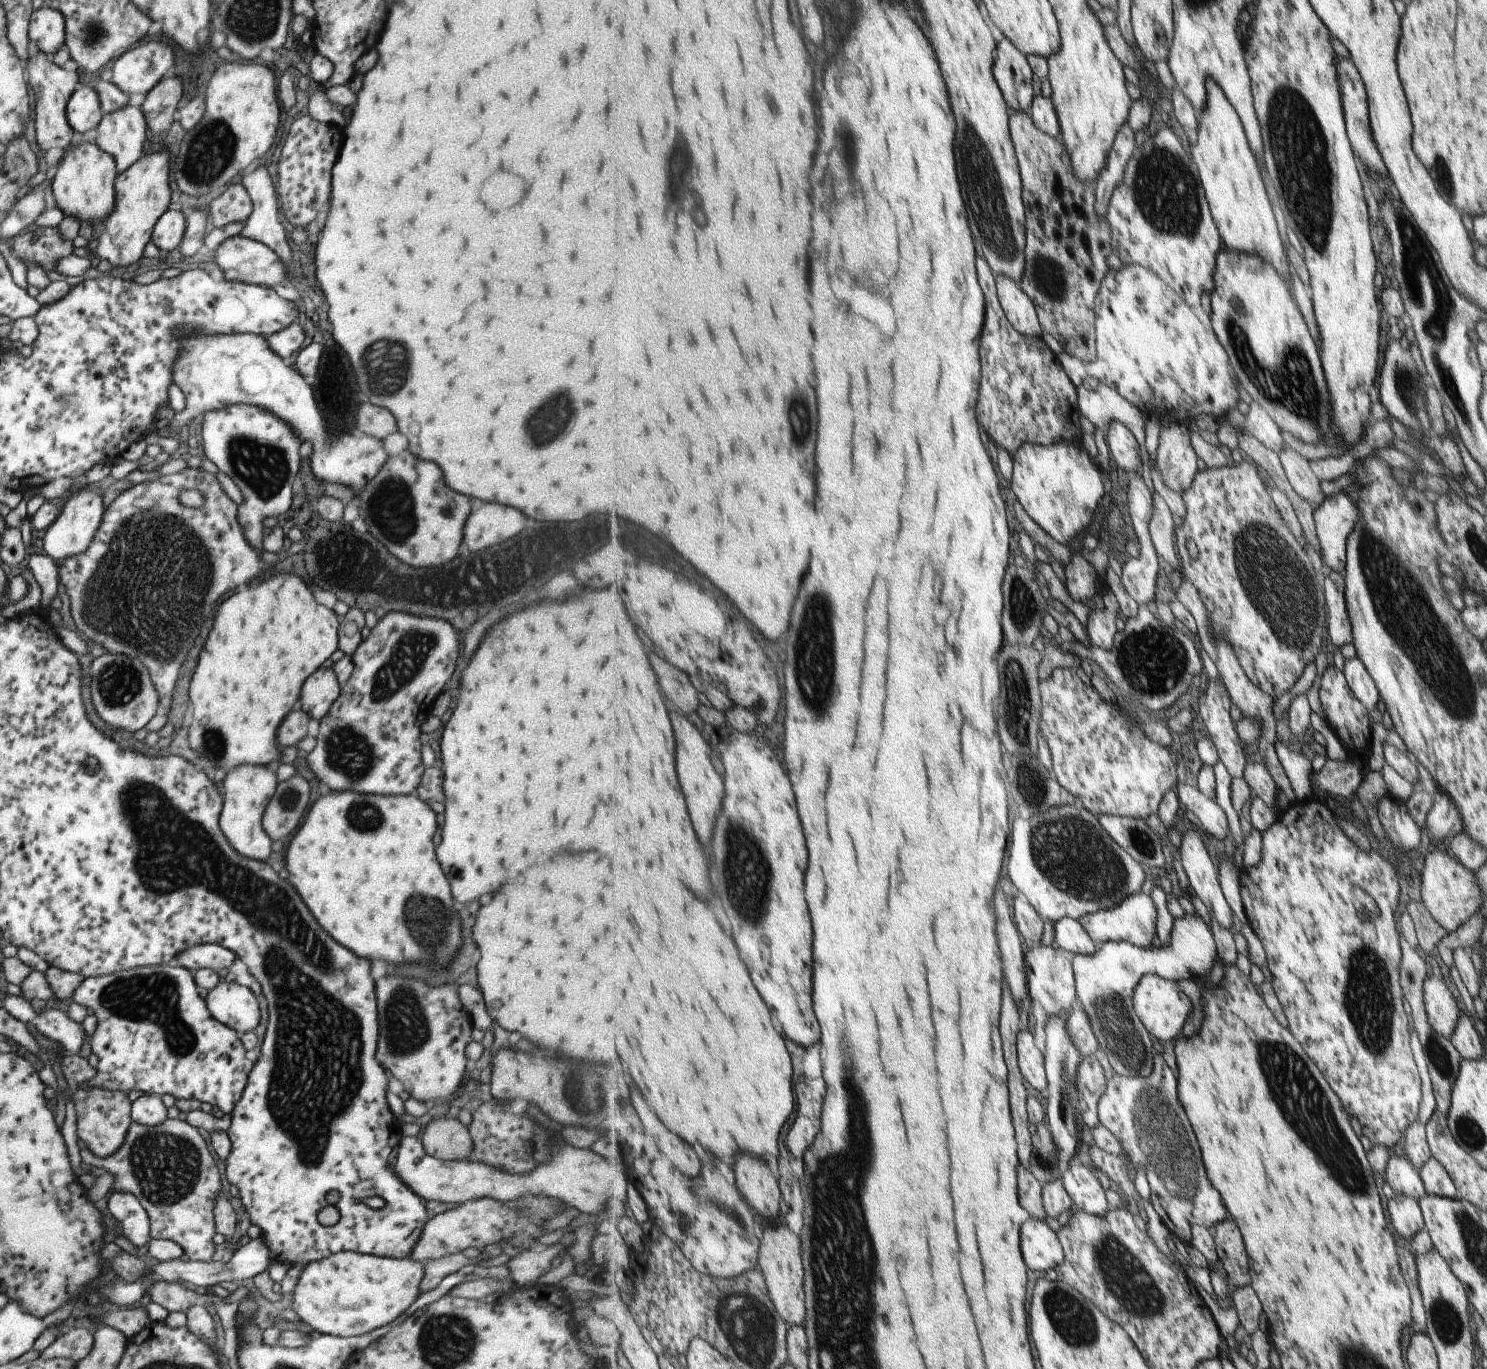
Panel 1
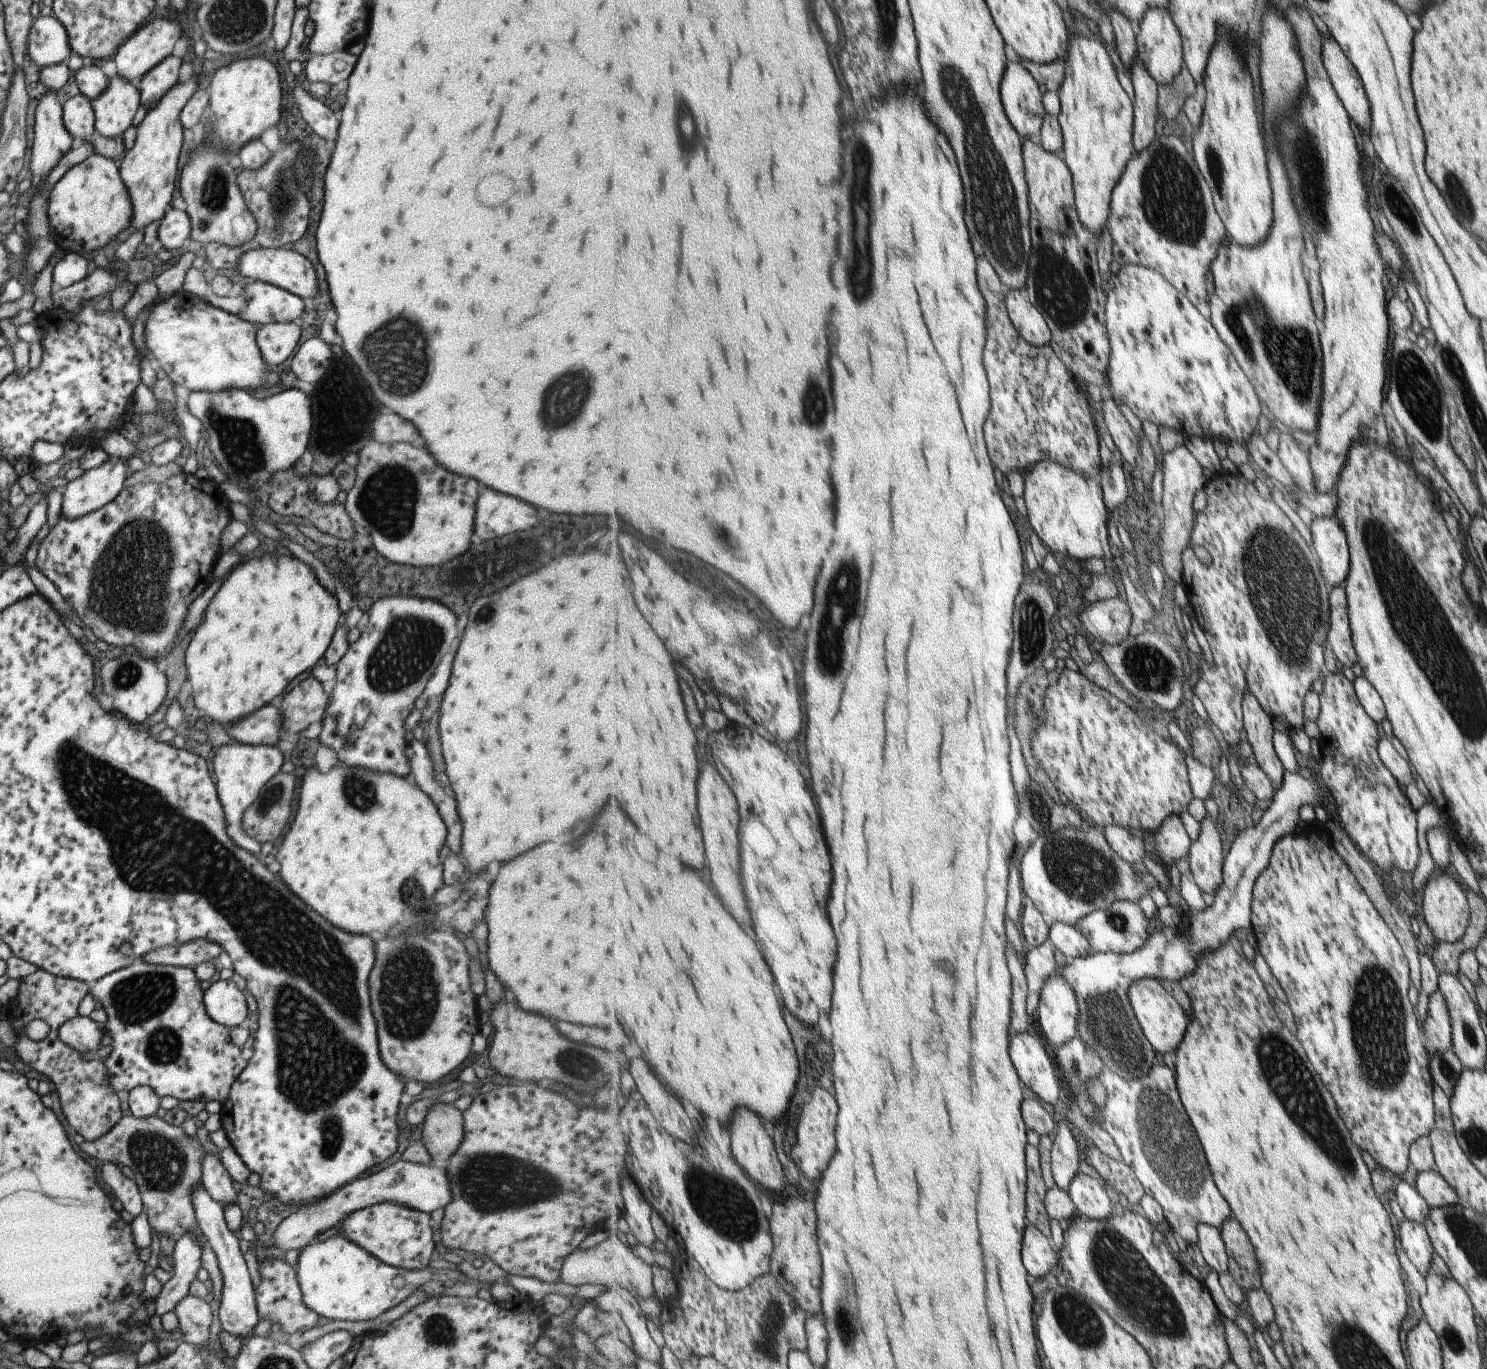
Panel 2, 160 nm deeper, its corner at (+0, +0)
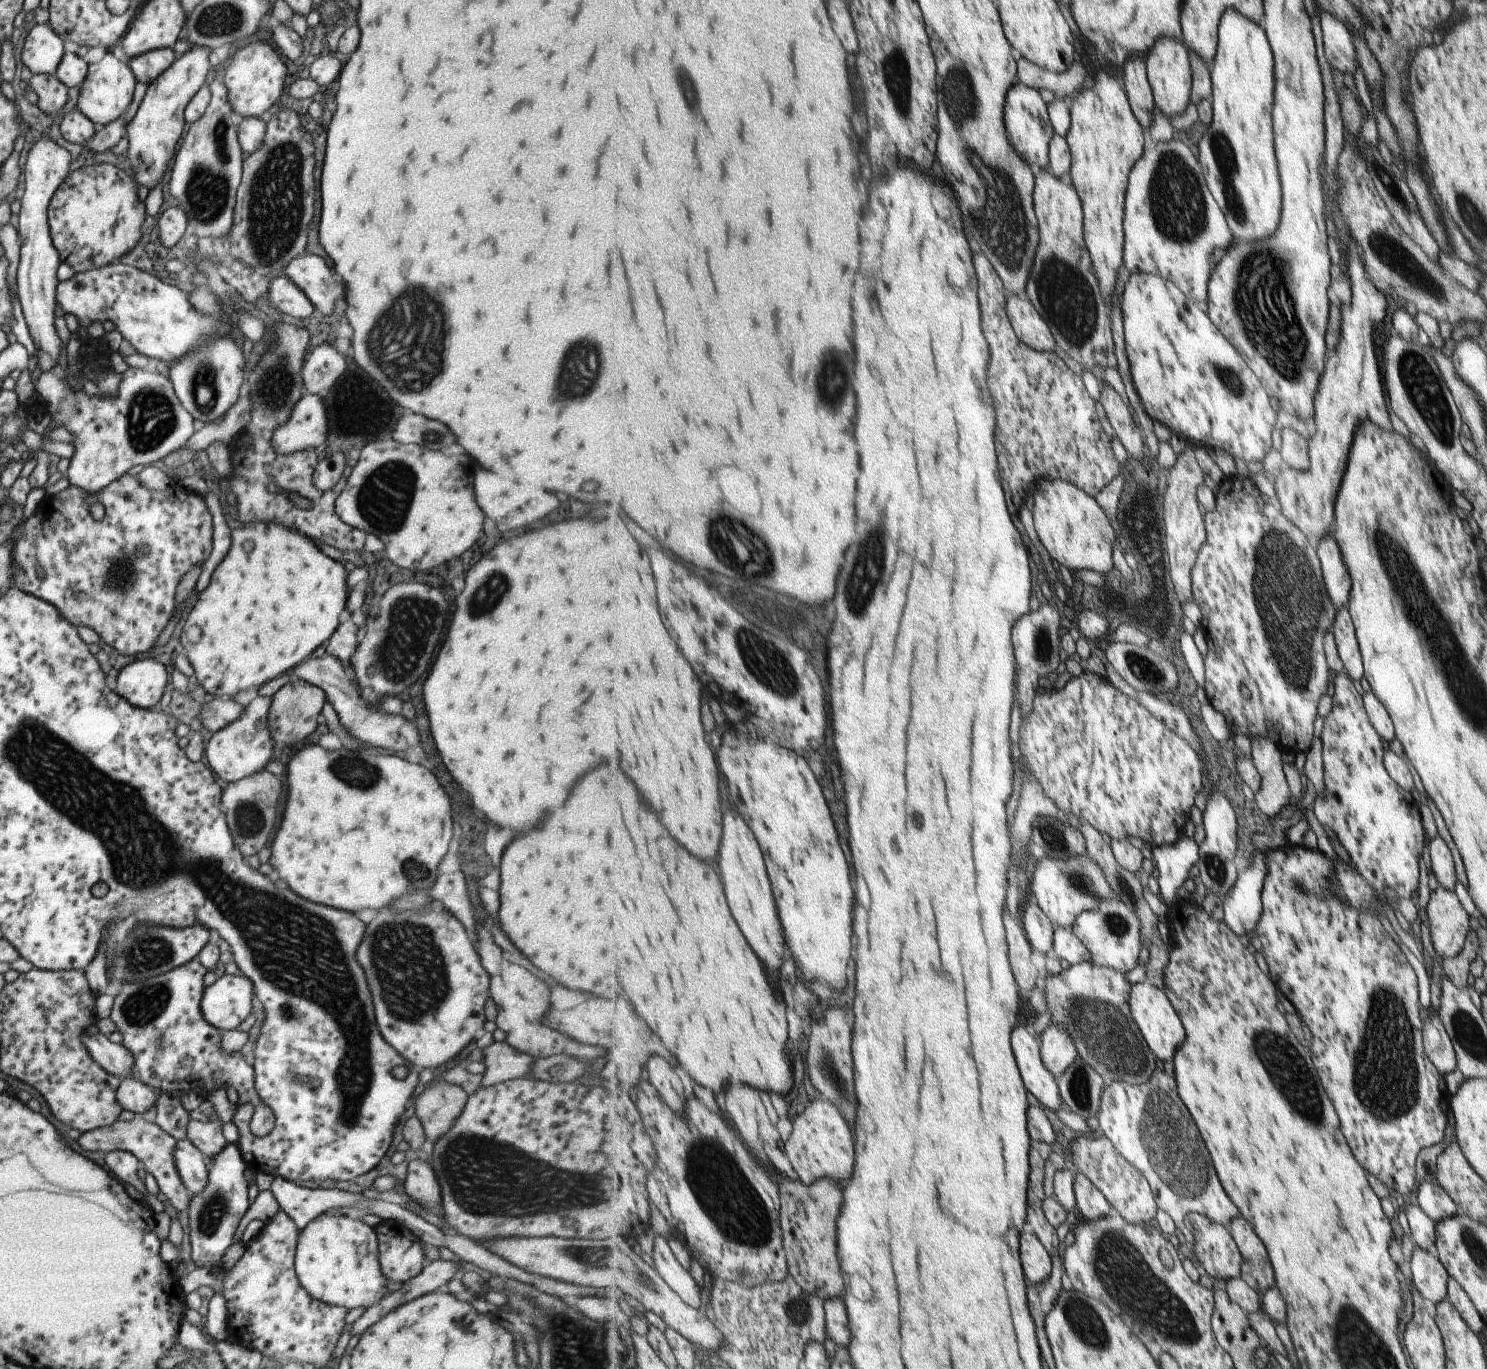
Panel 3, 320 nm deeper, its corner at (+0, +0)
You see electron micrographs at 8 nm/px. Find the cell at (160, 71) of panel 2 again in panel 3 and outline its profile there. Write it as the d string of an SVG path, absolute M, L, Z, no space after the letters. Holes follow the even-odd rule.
M161 47L129 57L128 65L137 81L149 84L174 60L173 50L170 47Z

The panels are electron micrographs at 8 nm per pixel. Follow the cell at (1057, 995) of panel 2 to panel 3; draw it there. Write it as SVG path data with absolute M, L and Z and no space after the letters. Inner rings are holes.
M1053 1023L1043 1031L1041 1038L1045 1066L1059 1080L1079 1056L1078 1048L1065 1027L1059 1027Z

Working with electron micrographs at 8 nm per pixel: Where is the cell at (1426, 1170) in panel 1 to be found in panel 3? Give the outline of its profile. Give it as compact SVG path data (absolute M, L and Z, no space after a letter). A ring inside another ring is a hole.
M1435 1181L1419 1182L1415 1198L1417 1198L1417 1206L1434 1224L1458 1213L1456 1204Z

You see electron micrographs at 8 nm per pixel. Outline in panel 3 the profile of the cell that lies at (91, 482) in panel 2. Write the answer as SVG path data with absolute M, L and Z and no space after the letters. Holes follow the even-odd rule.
M128 366L120 377L115 396L101 392L88 396L83 387L72 388L51 371L41 373L34 385L50 418L73 436L70 444L74 451L63 474L69 484L90 494L92 504L88 506L94 518L100 518L104 512L101 504L96 502L96 494L104 486L117 480L131 466L150 465L181 449L194 432L193 418L180 405L167 376L152 368L144 370Z

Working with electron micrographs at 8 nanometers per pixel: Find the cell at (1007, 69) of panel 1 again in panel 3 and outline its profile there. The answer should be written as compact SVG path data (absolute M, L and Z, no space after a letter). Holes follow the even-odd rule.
M1021 82L1013 86L1004 108L1004 119L1012 145L1024 161L1035 173L1047 171L1050 168L1050 144L1057 132L1050 119L1049 107L1037 89Z

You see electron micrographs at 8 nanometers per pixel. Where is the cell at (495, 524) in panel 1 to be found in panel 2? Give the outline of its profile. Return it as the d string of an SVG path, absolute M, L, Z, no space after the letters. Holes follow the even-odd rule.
M481 488L475 504L473 532L481 540L523 532L537 524L537 510L507 494Z

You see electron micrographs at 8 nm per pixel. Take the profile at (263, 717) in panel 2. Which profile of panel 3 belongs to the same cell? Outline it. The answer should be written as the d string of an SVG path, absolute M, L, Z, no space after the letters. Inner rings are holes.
M214 697L203 704L198 711L198 722L209 732L215 732L223 728L232 720L238 719L242 713L243 706L227 697Z

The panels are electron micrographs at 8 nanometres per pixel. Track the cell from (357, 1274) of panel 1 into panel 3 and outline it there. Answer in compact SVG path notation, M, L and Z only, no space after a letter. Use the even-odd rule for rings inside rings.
M340 1209L323 1211L296 1233L294 1271L297 1280L307 1294L328 1305L344 1306L347 1310L357 1306L370 1307L389 1290L394 1289L381 1274L377 1260L377 1243L373 1225L368 1226L361 1219L351 1220Z

